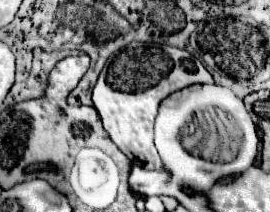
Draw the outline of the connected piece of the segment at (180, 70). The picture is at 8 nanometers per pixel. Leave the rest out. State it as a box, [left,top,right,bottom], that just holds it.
[93,43,213,169]

